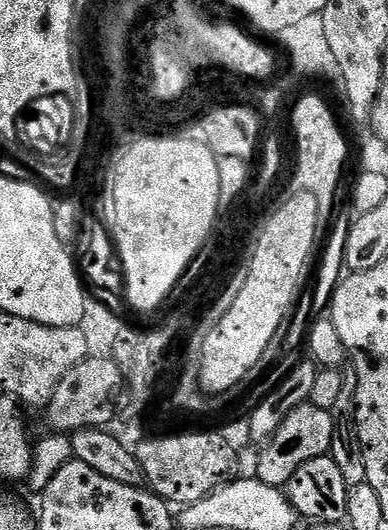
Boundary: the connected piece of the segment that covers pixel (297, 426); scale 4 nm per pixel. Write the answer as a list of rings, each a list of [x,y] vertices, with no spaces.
[[[309,402],[291,411],[279,428],[261,445],[262,453],[258,456],[257,479],[268,486],[285,489],[288,478],[304,466],[304,462],[312,462],[312,458],[320,458],[329,453],[332,446],[333,415],[327,409]]]

